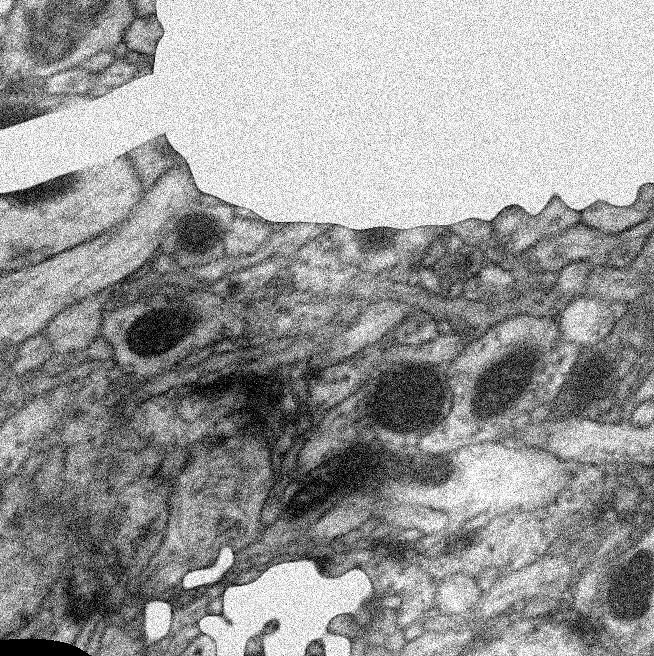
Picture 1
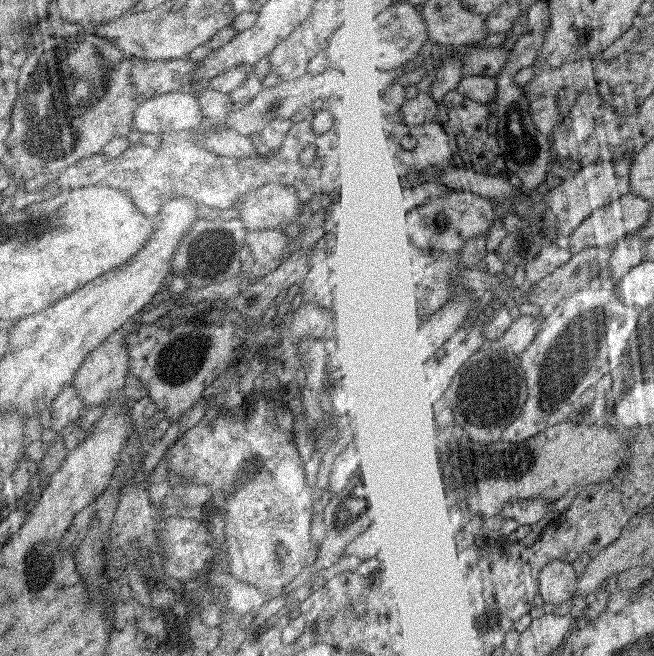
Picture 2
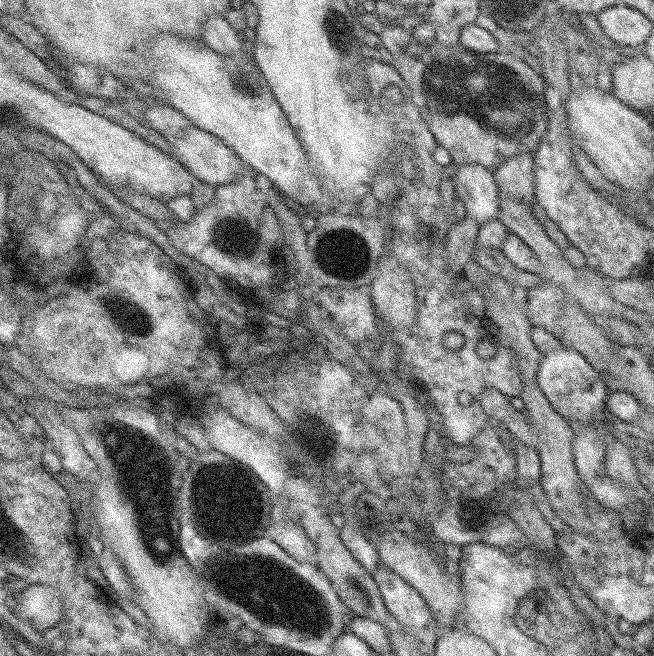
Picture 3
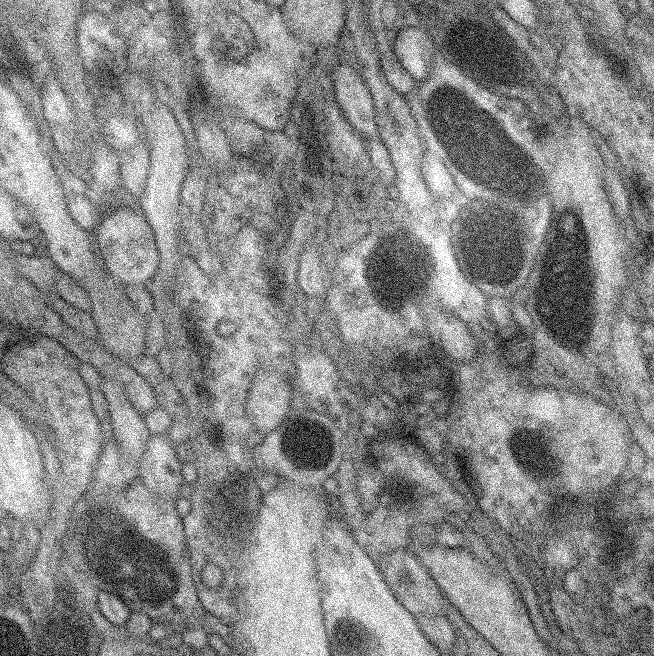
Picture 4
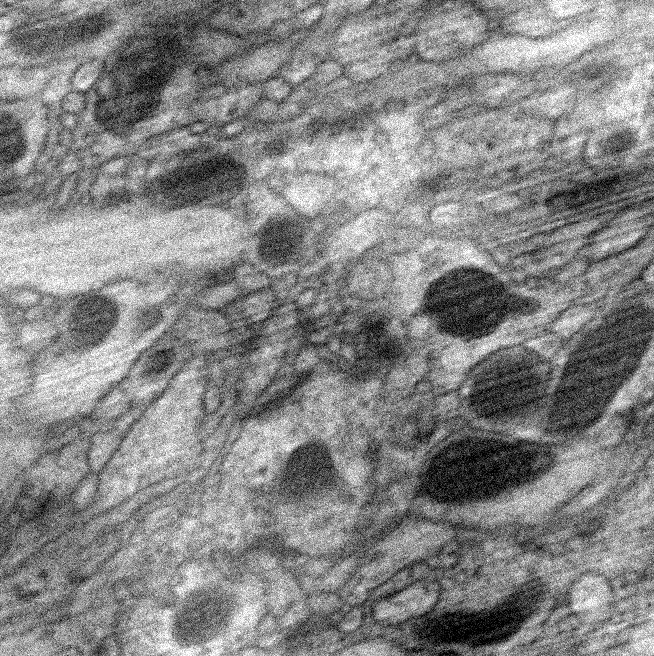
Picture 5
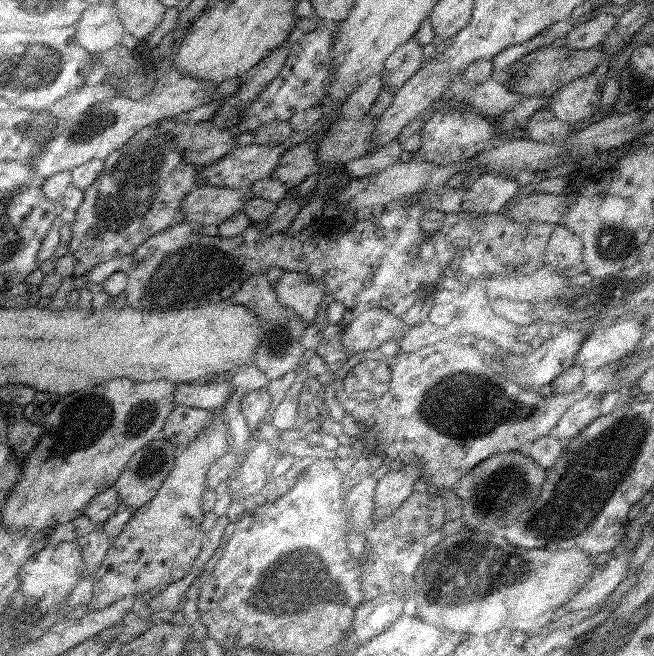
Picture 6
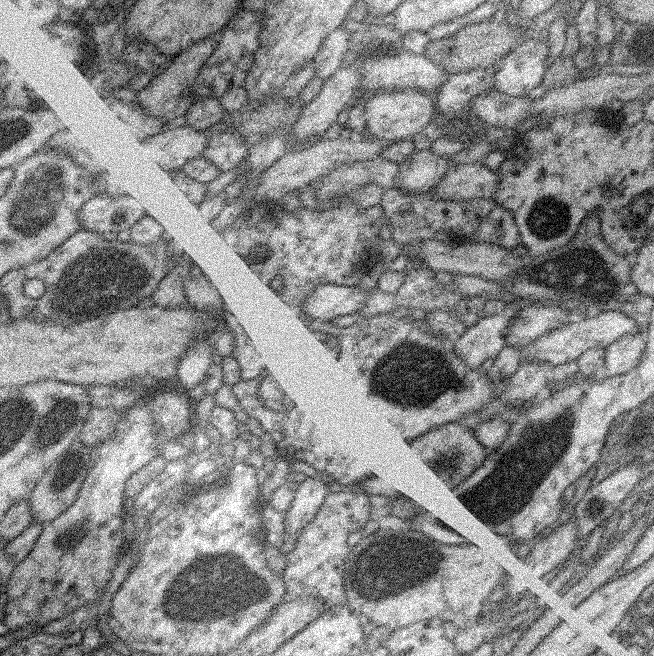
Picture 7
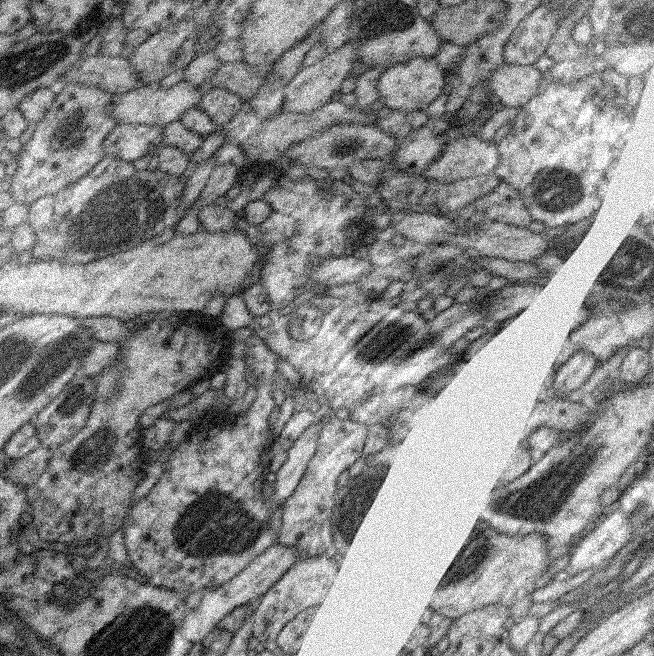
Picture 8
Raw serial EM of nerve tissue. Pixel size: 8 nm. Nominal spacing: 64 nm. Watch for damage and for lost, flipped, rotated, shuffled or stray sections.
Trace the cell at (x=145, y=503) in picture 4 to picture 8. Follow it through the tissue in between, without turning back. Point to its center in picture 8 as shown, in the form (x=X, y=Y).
(x=70, y=144)

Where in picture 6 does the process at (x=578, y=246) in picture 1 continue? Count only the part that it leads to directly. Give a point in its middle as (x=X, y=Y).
(x=603, y=347)

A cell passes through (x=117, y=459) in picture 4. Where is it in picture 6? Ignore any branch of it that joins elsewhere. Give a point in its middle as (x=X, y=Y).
(x=203, y=144)

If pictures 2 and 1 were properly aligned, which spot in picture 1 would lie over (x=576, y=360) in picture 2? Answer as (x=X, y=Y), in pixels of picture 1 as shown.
(x=511, y=384)

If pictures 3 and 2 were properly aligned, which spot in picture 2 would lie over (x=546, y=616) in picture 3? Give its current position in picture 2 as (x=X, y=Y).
(x=626, y=85)

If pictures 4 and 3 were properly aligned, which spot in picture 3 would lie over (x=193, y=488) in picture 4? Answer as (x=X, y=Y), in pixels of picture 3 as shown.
(x=437, y=177)

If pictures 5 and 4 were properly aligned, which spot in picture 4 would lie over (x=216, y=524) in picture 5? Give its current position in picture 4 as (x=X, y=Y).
(x=577, y=555)

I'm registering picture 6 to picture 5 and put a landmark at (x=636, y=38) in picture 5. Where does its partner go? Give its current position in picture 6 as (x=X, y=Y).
(x=637, y=143)

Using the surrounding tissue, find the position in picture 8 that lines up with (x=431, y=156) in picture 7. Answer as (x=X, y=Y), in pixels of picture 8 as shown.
(x=437, y=129)

